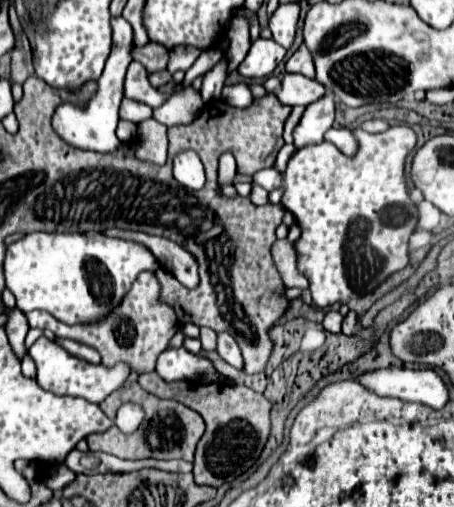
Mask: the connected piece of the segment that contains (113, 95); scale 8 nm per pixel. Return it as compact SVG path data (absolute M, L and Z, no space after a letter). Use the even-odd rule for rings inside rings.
M122 16L112 18L112 40L114 40L114 48L106 60L106 68L98 80L98 90L94 92L94 96L86 102L84 108L80 108L78 104L60 104L56 108L56 114L52 118L52 126L58 132L58 136L62 140L66 140L68 144L82 148L82 150L96 150L102 154L112 154L120 148L120 140L116 138L116 126L118 126L118 108L122 102L122 92L124 92L124 76L126 76L126 68L132 62L130 58L130 48L132 48L132 26L128 20L124 20Z

